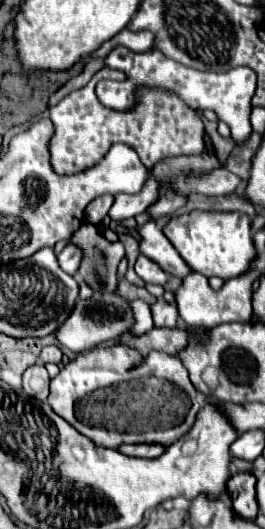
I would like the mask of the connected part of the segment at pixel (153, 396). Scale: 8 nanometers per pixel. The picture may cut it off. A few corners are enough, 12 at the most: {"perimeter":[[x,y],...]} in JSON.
{"perimeter":[[120,342],[50,382],[48,404],[108,448],[170,446],[200,410],[178,358]]}

